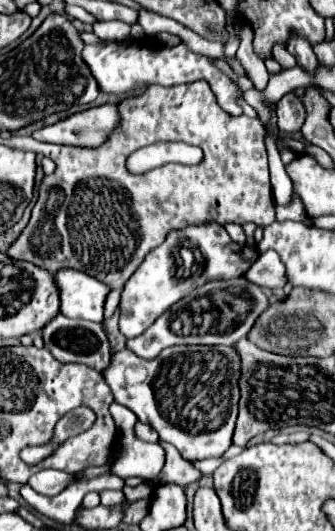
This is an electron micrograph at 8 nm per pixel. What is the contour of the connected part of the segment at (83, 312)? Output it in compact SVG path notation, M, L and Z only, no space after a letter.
M59 270L55 280L61 290L63 316L103 322L103 304L109 294L109 288L103 286L103 282L77 270Z

